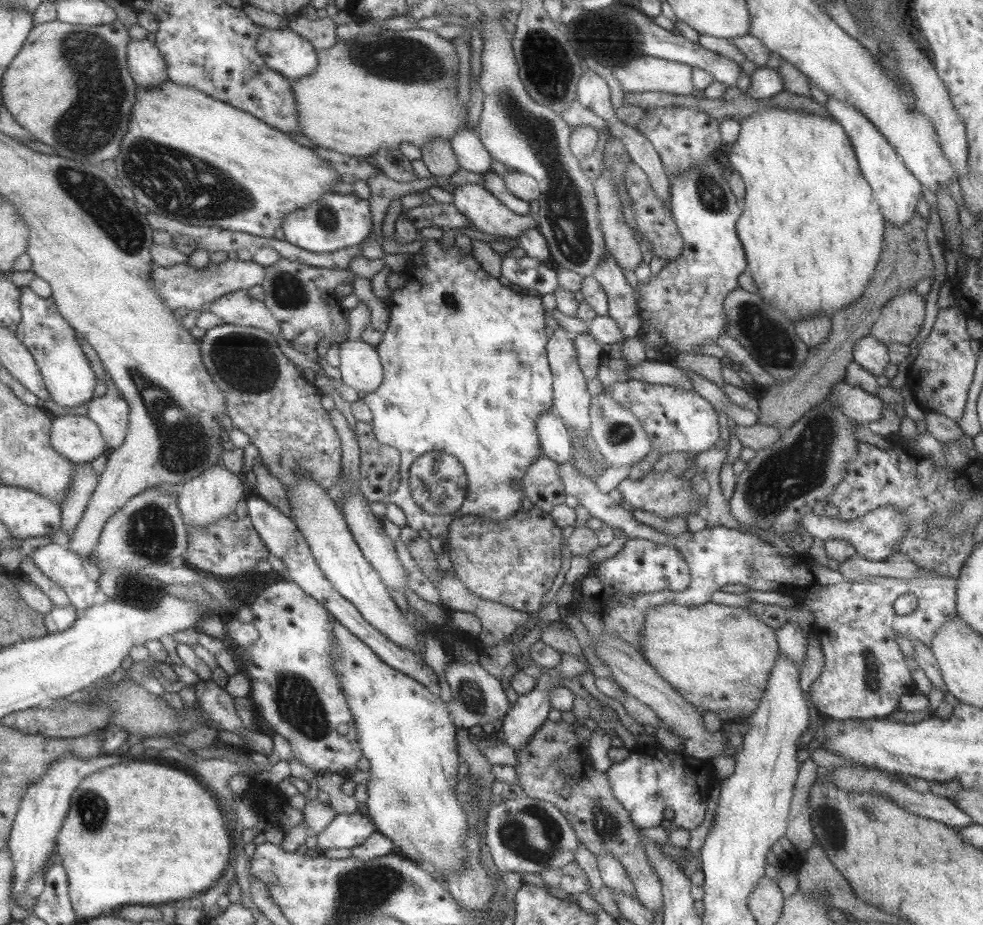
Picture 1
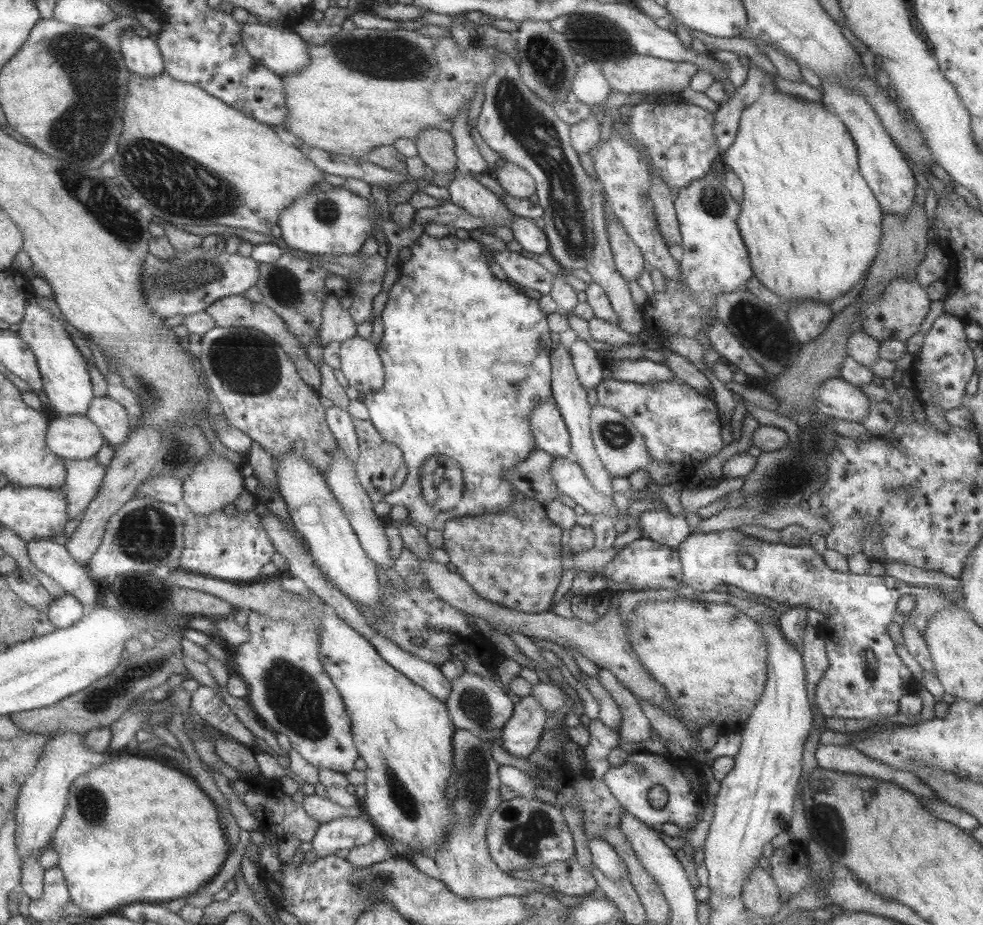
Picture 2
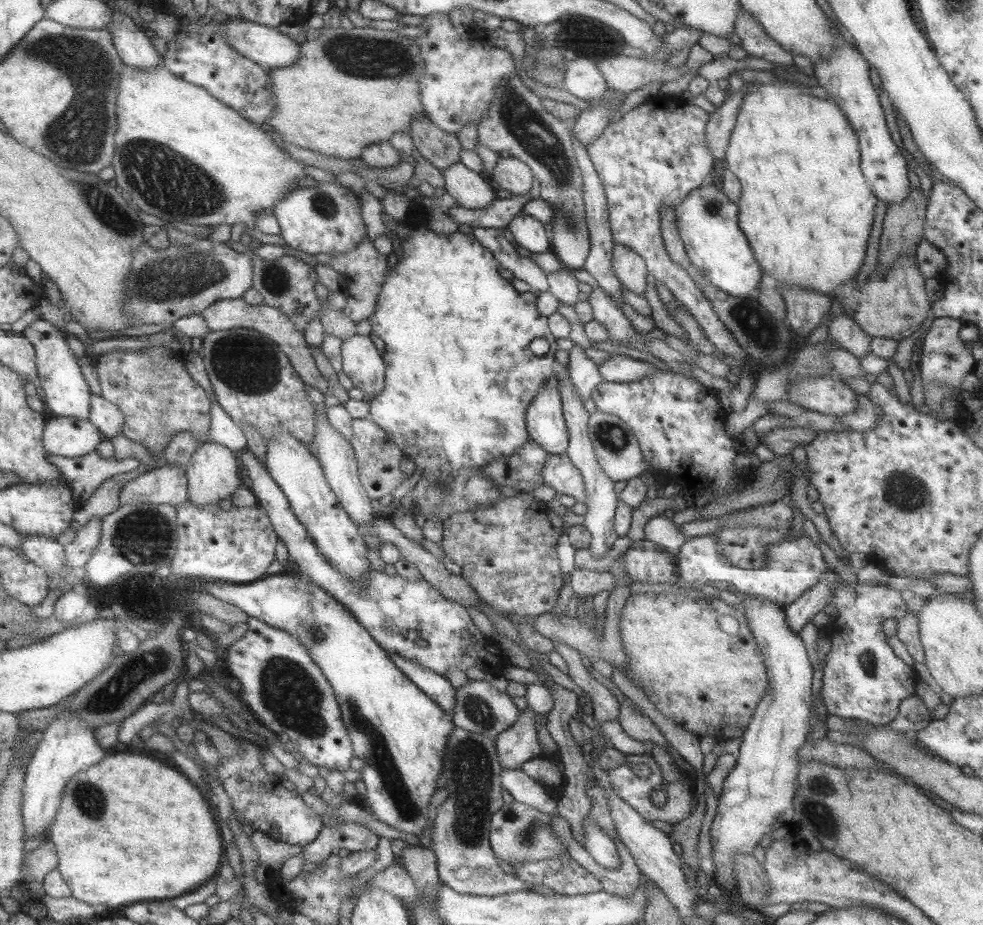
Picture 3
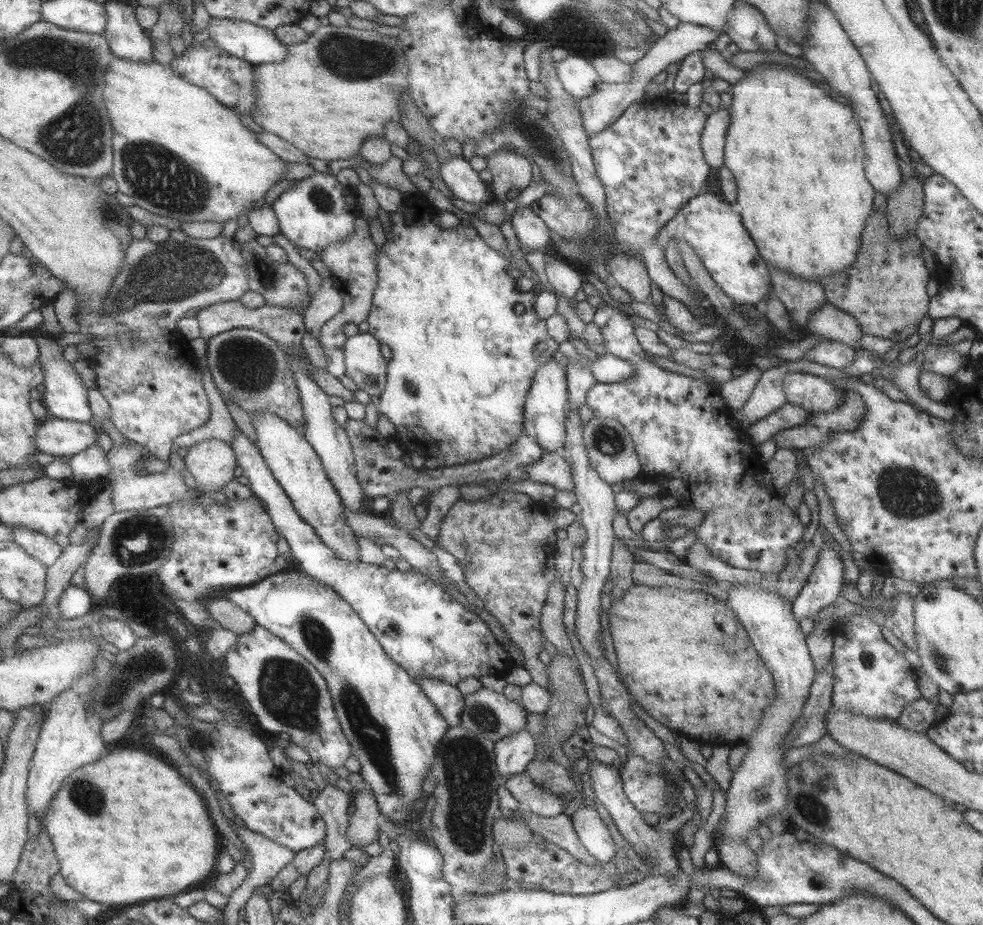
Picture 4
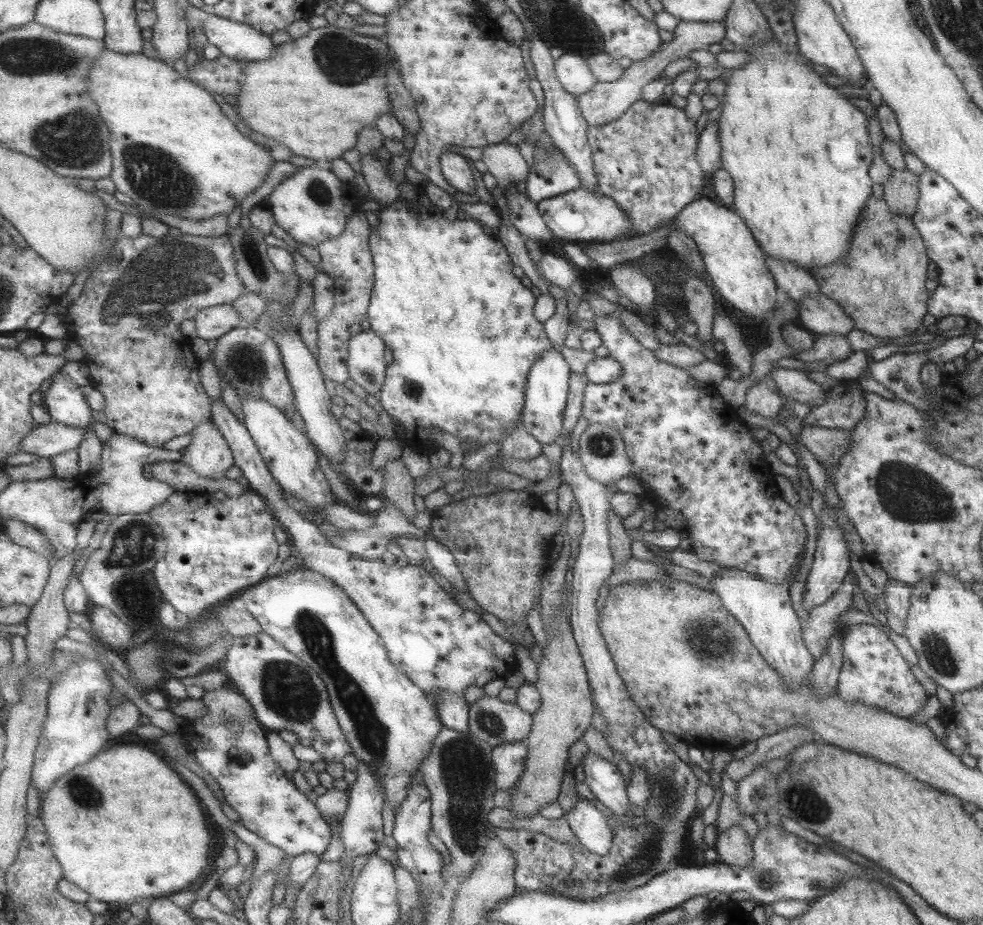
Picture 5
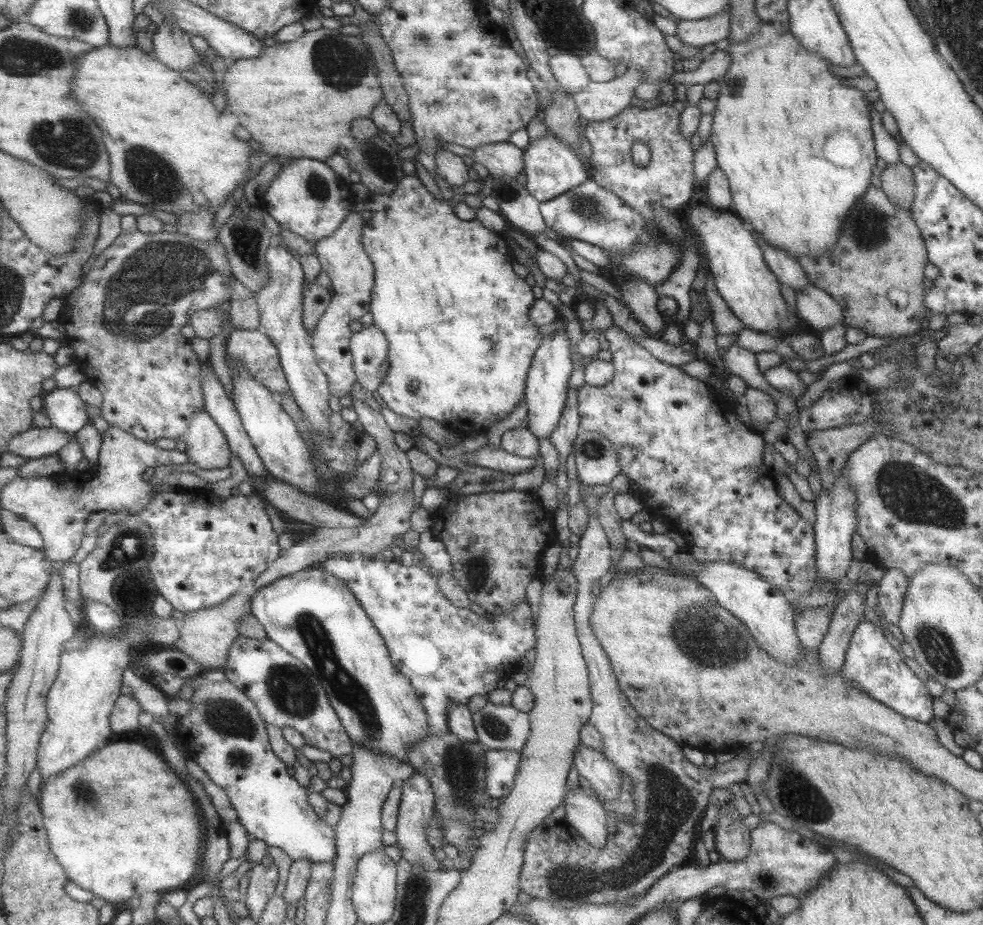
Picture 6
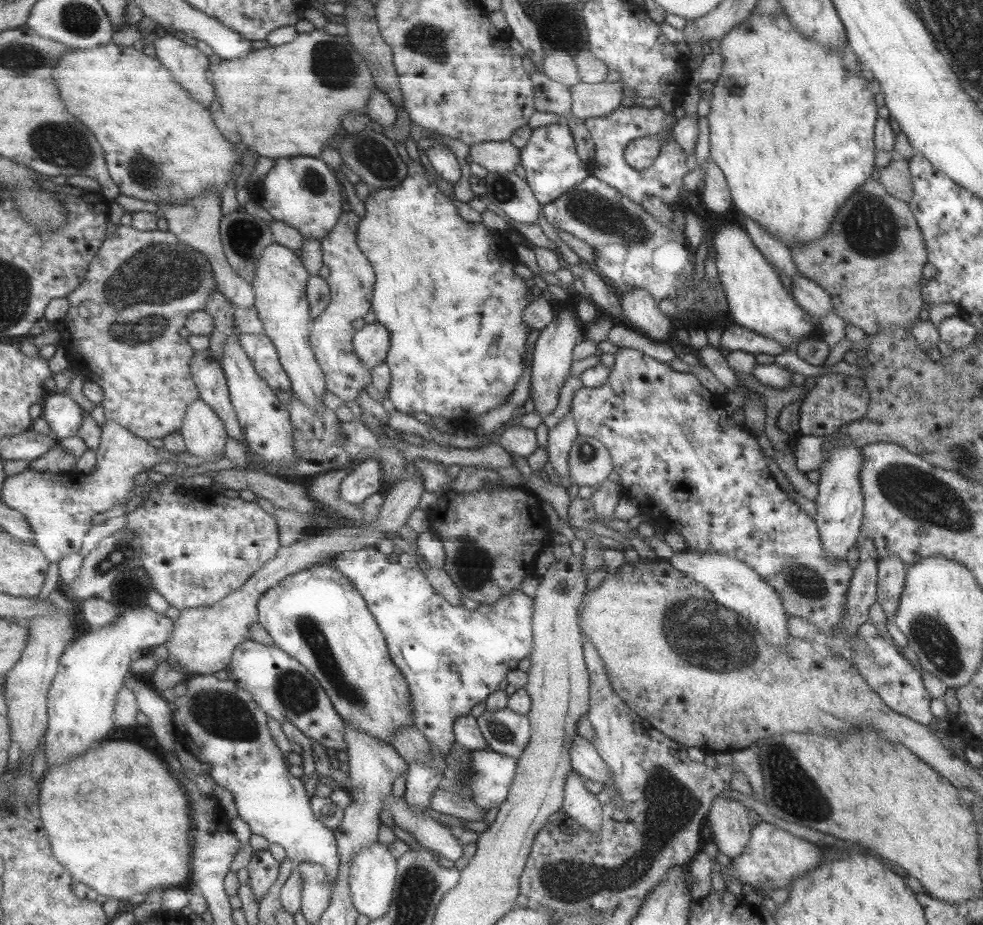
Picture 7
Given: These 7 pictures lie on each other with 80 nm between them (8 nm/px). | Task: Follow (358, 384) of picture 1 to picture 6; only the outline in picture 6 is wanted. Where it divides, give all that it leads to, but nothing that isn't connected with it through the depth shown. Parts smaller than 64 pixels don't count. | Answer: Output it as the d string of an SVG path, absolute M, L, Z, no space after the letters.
M373 324L362 327L349 340L349 354L353 363L355 383L374 395L382 382L379 377L381 362L387 360L388 343L385 335Z

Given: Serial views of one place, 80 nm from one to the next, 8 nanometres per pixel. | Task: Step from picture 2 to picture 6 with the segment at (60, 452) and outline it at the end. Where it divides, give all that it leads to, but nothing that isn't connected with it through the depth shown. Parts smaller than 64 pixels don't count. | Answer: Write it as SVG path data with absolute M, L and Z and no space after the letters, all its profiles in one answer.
M33 426L22 432L9 443L9 453L17 454L26 459L35 459L58 454L76 436L58 429L55 426L43 428Z

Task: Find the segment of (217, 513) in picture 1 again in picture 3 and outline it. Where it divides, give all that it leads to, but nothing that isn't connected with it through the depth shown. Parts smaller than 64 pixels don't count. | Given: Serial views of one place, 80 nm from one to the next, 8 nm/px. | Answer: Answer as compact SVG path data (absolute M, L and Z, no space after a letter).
M204 442L193 453L185 470L186 497L193 506L217 504L219 500L229 499L237 490L237 487L241 485L241 464L236 456L237 453L213 442Z

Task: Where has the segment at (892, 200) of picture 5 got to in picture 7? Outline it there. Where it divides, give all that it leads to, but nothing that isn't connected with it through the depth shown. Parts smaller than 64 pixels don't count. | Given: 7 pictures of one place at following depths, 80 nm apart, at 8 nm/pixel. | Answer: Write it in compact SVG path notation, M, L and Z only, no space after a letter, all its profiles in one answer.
M891 158L887 166L878 170L878 180L884 186L885 192L897 200L908 202L912 197L912 182L908 162L903 158Z

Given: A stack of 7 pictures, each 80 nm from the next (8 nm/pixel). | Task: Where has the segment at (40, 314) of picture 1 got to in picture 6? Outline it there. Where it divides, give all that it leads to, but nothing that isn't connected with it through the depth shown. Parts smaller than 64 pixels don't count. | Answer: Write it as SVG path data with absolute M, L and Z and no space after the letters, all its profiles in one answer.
M50 385L44 398L43 410L58 429L76 436L84 426L92 422L87 414L85 399L76 388L61 388Z

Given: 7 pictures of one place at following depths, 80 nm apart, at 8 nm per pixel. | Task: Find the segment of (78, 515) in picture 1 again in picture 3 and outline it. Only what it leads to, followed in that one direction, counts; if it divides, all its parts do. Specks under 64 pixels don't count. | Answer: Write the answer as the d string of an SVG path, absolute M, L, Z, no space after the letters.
M93 451L85 456L68 458L49 454L49 460L57 465L57 468L64 474L64 481L73 489L73 498L79 502L79 508L85 506L90 498L98 491L103 483L108 483L109 478L121 472L131 472L135 468L140 469L141 463L135 458L125 458L123 460L105 459L98 451Z

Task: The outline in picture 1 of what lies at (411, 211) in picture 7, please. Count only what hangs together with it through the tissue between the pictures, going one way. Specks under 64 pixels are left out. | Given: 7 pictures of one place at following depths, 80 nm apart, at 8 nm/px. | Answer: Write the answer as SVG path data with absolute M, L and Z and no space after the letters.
M423 237L419 238L419 241L423 244L419 253L423 253L425 255L425 263L421 265L421 267L409 266L403 270L403 273L406 277L405 284L399 289L393 289L392 295L390 296L386 306L388 307L388 320L387 320L387 329L383 332L381 342L376 345L376 352L378 354L378 358L380 360L380 364L383 370L382 378L383 381L379 384L377 390L373 390L370 393L364 393L360 397L365 404L370 408L370 412L372 414L372 418L370 419L370 425L372 426L372 431L375 436L375 440L377 442L392 447L399 452L400 455L400 463L398 466L399 473L399 483L395 492L390 492L388 496L388 502L391 504L395 504L397 508L400 508L405 515L406 525L413 530L427 530L431 537L441 539L441 542L444 546L444 549L447 548L447 540L446 534L448 533L448 526L450 521L459 518L461 515L478 515L479 518L487 518L488 520L492 520L493 522L501 522L502 520L507 520L511 518L513 514L515 514L521 506L521 499L524 496L524 492L522 491L521 479L525 474L526 468L530 465L531 462L535 462L537 457L541 456L540 448L537 440L536 433L536 418L542 415L542 412L547 412L552 409L552 376L548 366L548 360L545 351L545 344L547 344L547 334L544 332L545 328L545 315L546 312L543 310L543 306L541 303L541 299L539 295L531 296L525 295L518 291L515 287L506 287L501 285L498 278L490 276L487 272L481 269L481 266L475 259L473 258L470 250L470 255L462 255L459 252L459 249L452 244L449 248L442 248L438 241L435 239L426 239Z

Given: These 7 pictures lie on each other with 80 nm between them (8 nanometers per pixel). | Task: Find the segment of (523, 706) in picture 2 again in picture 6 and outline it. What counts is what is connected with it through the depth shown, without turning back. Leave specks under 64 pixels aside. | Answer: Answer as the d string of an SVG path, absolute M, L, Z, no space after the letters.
M486 749L485 794L487 798L503 798L513 787L521 753L505 749Z

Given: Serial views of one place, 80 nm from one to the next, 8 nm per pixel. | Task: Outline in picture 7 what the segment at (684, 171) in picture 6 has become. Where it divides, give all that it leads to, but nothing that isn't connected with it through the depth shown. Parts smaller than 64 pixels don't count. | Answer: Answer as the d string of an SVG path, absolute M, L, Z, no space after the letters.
M648 104L628 108L620 107L609 114L609 117L586 118L584 126L594 144L594 156L586 164L590 175L612 186L620 195L639 205L644 196L654 196L670 206L676 204L684 190L684 176L688 170L685 165L686 154L674 141L672 128L671 135L661 143L659 152L649 168L635 170L625 162L623 156L624 148L630 140L661 133L668 124L670 124L670 118L667 114L661 108Z

